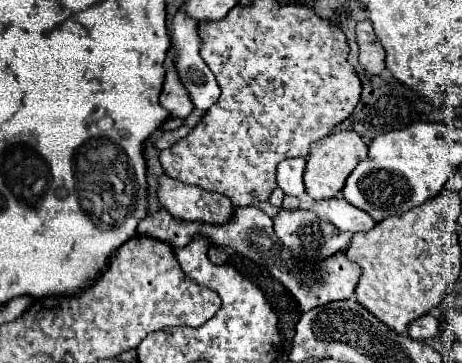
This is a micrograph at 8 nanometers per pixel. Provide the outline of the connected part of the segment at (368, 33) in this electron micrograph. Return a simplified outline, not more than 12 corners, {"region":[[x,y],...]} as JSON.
{"region":[[368,19],[356,25],[360,65],[380,75],[384,47]]}

